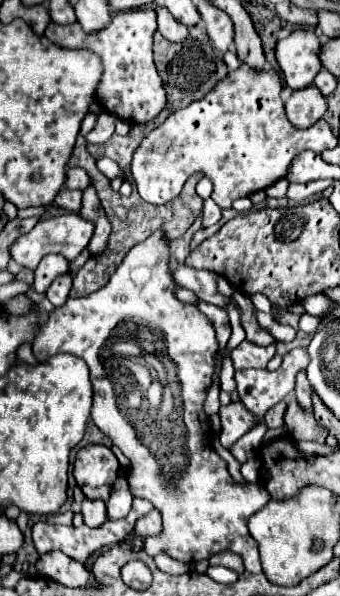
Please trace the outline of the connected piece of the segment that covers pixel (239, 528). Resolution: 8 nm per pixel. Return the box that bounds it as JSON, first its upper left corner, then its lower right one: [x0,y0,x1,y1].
[33,231,271,573]

